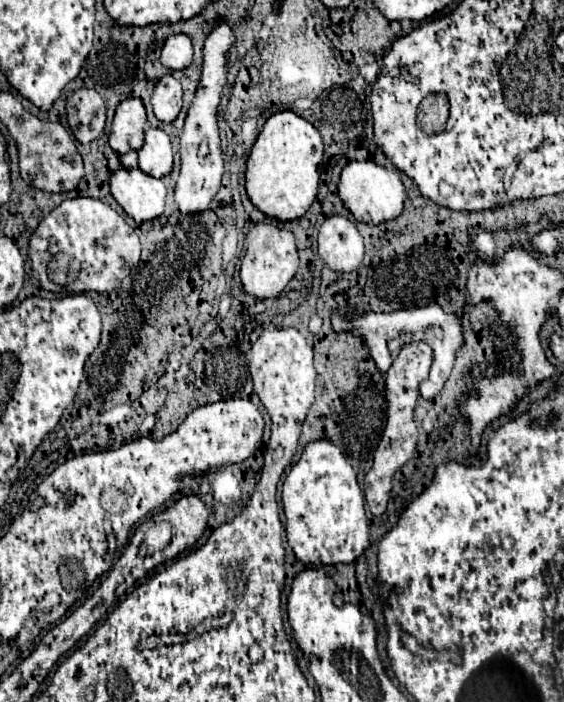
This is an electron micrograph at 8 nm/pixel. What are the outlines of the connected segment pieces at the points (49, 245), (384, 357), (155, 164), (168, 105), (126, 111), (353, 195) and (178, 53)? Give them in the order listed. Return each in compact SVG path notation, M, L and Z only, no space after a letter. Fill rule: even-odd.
M91 197L65 199L35 229L29 259L35 279L53 293L111 293L139 263L141 243L133 227L107 203Z
M433 305L429 311L427 307L411 309L411 311L393 311L393 313L333 313L333 329L335 331L353 331L365 337L369 353L377 365L377 369L383 373L387 371L387 363L399 355L401 347L411 341L425 341L429 347L433 347L433 365L429 377L421 383L421 397L433 399L445 385L445 381L451 375L455 355L459 349L459 315L443 309L441 305Z
M151 127L145 133L145 145L139 149L139 169L149 175L155 175L157 179L171 173L173 147L169 135L163 129Z
M163 75L151 95L155 117L163 123L171 123L181 111L181 97L181 83L173 75Z
M129 97L121 101L115 109L111 133L109 133L109 145L119 155L129 153L131 149L139 149L143 145L143 131L145 131L145 107L141 99Z
M351 161L343 167L339 185L337 185L337 195L341 197L343 205L353 213L353 217L361 223L385 223L389 219L395 219L401 215L405 207L405 187L401 183L401 177L397 171L385 169L373 161Z
M183 33L179 35L171 35L165 43L163 43L163 49L161 49L161 63L175 71L175 69L185 69L189 67L193 59L193 45L191 45L191 39Z

